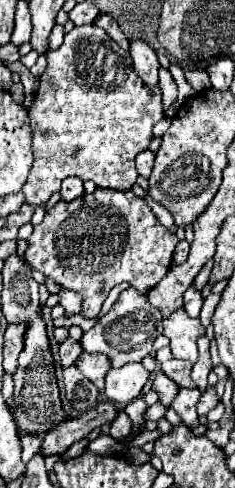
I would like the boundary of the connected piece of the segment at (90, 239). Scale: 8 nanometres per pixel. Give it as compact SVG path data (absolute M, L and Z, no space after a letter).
M96 189L94 193L84 193L82 197L66 203L58 201L44 217L40 225L34 227L34 233L28 239L28 249L24 253L26 263L54 279L64 289L72 289L82 293L82 315L86 319L98 317L102 303L106 301L112 287L118 283L128 283L140 293L148 293L158 281L168 273L172 263L172 253L178 243L178 237L158 223L150 207L144 199L138 199L132 191L112 191L112 189Z

